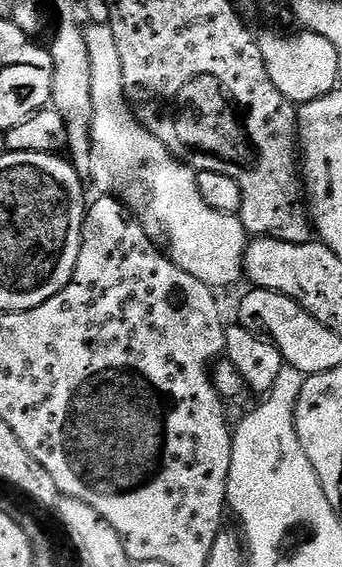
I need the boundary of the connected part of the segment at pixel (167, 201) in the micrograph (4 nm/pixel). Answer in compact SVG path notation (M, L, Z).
M88 25L83 31L91 61L91 95L93 96L93 124L91 125L91 172L98 193L118 198L131 210L131 214L145 228L145 232L162 248L177 268L197 276L201 284L212 288L235 286L244 277L243 257L247 251L249 235L238 214L217 212L201 200L197 192L196 171L180 162L164 148L157 136L150 134L127 104L121 84L121 55L117 52L117 40L113 40L110 25Z

